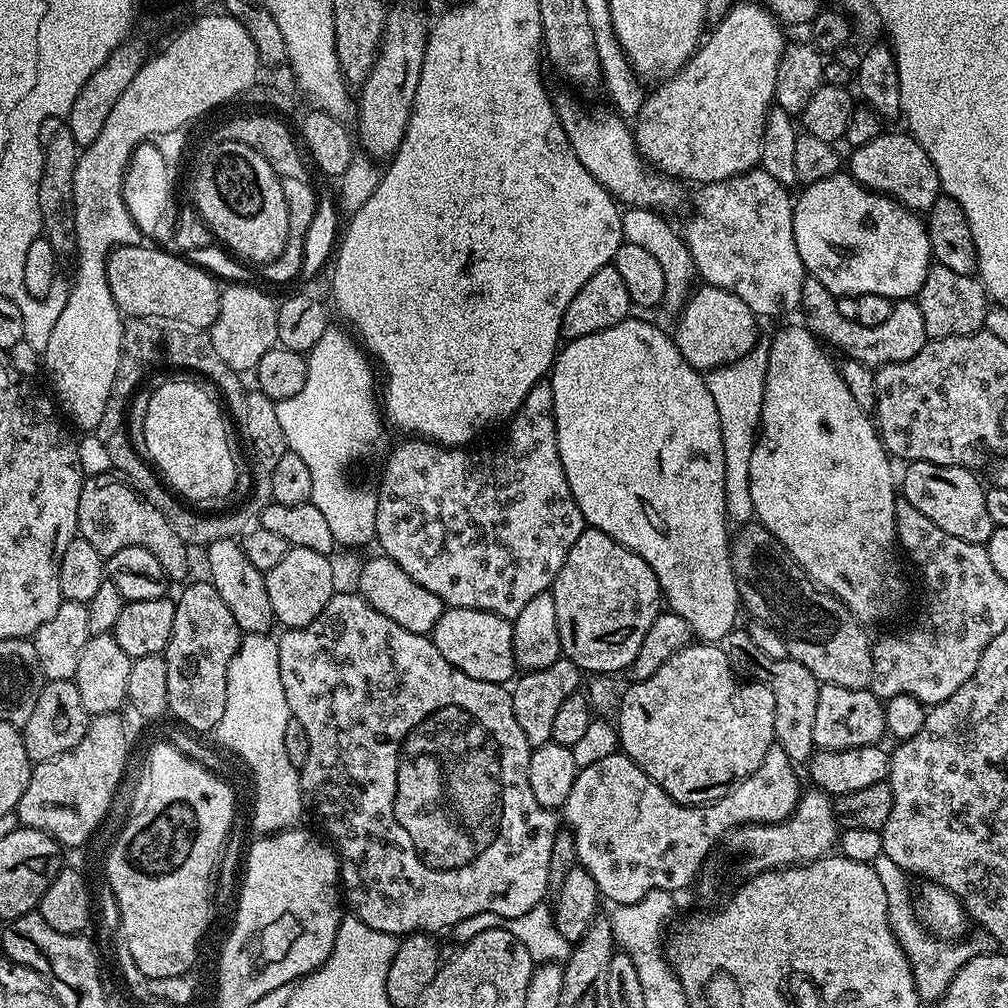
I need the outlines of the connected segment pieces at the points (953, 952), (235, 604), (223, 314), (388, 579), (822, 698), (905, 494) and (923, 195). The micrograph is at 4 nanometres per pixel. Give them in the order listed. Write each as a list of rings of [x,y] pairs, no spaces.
[[[881,854],[871,862],[873,870],[878,874],[882,882],[882,890],[886,890],[886,904],[888,906],[888,921],[892,926],[892,933],[896,936],[901,950],[912,967],[916,989],[921,1001],[939,1001],[948,989],[948,983],[954,978],[954,974],[963,964],[974,955],[977,955],[978,948],[972,944],[960,944],[945,938],[933,935],[927,927],[924,928],[916,921],[916,912],[912,909],[912,892],[908,889],[909,877],[890,858]]]
[[[219,540],[208,545],[206,555],[210,582],[218,590],[222,602],[226,602],[230,614],[234,614],[234,622],[238,622],[241,633],[271,633],[276,615],[270,606],[270,597],[266,595],[264,573],[254,566],[254,562],[250,562],[250,558],[246,558],[243,547],[236,540]]]
[[[229,283],[221,291],[220,305],[218,306],[218,318],[212,323],[210,333],[214,344],[214,349],[218,350],[218,355],[226,365],[232,367],[241,374],[251,373],[258,366],[262,354],[266,354],[272,348],[277,347],[278,341],[278,318],[276,310],[277,301],[271,300],[260,288],[251,288],[251,283]]]
[[[376,554],[373,560],[368,560],[361,566],[358,592],[369,606],[378,610],[378,614],[386,614],[386,618],[398,622],[398,626],[419,636],[431,633],[446,607],[438,594],[430,594],[426,586],[418,586],[418,582],[414,582],[414,578],[410,578],[410,574],[398,566],[398,562],[383,554]]]
[[[820,684],[818,711],[814,714],[814,742],[820,750],[850,750],[880,744],[886,736],[884,701],[868,688]]]
[[[911,461],[902,476],[902,499],[910,502],[914,510],[930,518],[934,526],[962,538],[962,542],[987,545],[993,530],[992,519],[986,510],[986,488],[980,485],[975,471],[958,466],[942,466],[934,462]]]
[[[881,131],[879,136],[870,138],[862,146],[852,148],[846,156],[847,175],[853,176],[863,188],[871,188],[898,200],[903,208],[917,214],[927,213],[934,202],[942,194],[938,170],[934,170],[934,162],[930,162],[930,154],[922,150],[920,143],[907,131]]]

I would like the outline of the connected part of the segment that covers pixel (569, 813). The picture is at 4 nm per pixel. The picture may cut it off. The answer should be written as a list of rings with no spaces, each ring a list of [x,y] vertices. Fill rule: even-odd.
[[[773,742],[770,750],[766,750],[766,758],[762,758],[762,766],[758,766],[750,778],[736,784],[720,800],[701,805],[679,804],[619,750],[577,771],[572,793],[562,809],[562,815],[572,823],[570,831],[576,838],[579,867],[586,869],[590,878],[594,878],[601,897],[605,901],[613,900],[611,903],[616,906],[633,904],[646,898],[650,890],[666,890],[676,894],[691,880],[693,883],[699,877],[704,861],[733,828],[743,828],[745,824],[777,824],[790,818],[802,795],[796,772],[797,765],[786,756],[786,750]]]

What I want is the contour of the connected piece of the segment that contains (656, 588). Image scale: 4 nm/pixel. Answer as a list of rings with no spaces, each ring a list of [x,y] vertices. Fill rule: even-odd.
[[[591,526],[585,527],[578,542],[574,542],[574,546],[570,546],[570,554],[566,554],[566,562],[562,562],[562,570],[558,570],[558,578],[553,582],[550,591],[554,598],[554,611],[558,614],[560,651],[567,659],[574,661],[579,666],[581,673],[584,674],[613,674],[612,672],[620,672],[623,668],[624,671],[631,669],[634,658],[638,658],[638,650],[642,650],[642,642],[650,630],[650,622],[654,622],[654,618],[662,610],[662,593],[654,570],[650,570],[650,566],[646,566],[646,562],[642,558],[638,558],[638,554],[634,554],[626,546],[622,546],[614,538],[610,538],[605,532],[600,532]]]

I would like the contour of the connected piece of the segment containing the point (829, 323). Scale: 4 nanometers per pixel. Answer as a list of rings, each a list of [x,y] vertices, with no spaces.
[[[805,275],[800,308],[808,319],[805,320],[807,327],[811,328],[817,337],[823,338],[829,345],[832,343],[838,351],[844,352],[840,354],[849,360],[867,364],[873,370],[881,364],[906,362],[914,358],[914,354],[918,354],[918,350],[922,350],[922,346],[930,339],[926,334],[926,321],[922,318],[922,310],[915,299],[895,301],[890,310],[890,318],[886,318],[886,322],[878,326],[862,326],[857,320],[842,318],[842,313],[836,305],[836,297],[833,292],[826,290],[826,286],[822,286],[822,282],[818,282],[818,278]]]

